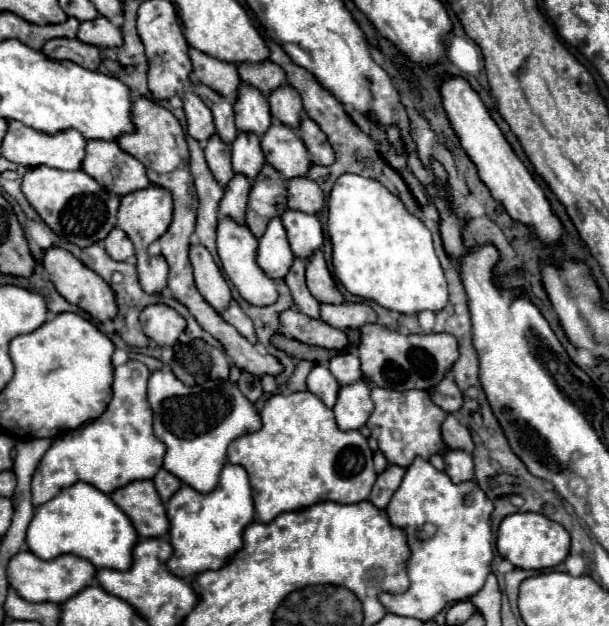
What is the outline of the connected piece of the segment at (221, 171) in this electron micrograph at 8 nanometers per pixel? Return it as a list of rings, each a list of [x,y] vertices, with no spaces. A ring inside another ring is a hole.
[[[216,133],[208,139],[208,143],[204,147],[208,167],[212,169],[212,175],[216,177],[216,181],[220,181],[222,189],[226,189],[228,181],[234,177],[232,163],[230,163],[230,151],[232,151],[232,147],[228,143],[222,143]]]

